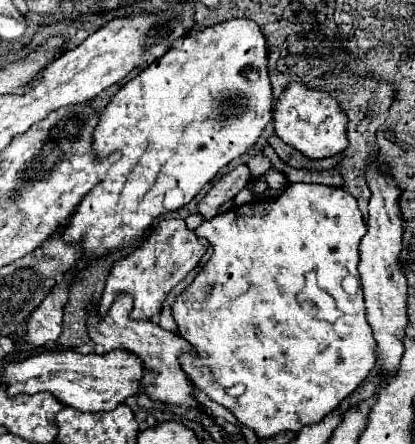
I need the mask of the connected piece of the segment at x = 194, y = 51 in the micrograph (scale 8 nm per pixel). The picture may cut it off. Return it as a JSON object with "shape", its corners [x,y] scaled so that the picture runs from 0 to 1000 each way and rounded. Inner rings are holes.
{"shape":[[[564,41],[472,77],[453,77],[390,131],[371,135],[371,144],[294,194],[246,252],[241,279],[227,297],[227,342],[241,356],[289,342],[289,360],[260,374],[251,405],[241,405],[193,455],[169,505],[154,514],[154,541],[188,545],[198,550],[202,572],[236,577],[313,550],[342,532],[371,491],[451,462],[530,378],[598,342],[651,270],[655,194],[646,171],[646,108],[622,54],[598,41]],[[511,239],[516,248],[535,248],[535,284],[516,270]]]}

